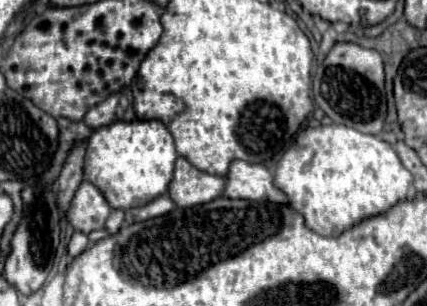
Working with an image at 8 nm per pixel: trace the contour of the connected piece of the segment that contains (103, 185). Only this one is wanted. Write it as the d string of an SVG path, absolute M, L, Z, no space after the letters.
M114 121L90 135L84 179L94 183L114 209L142 207L168 189L176 157L174 139L162 121Z

